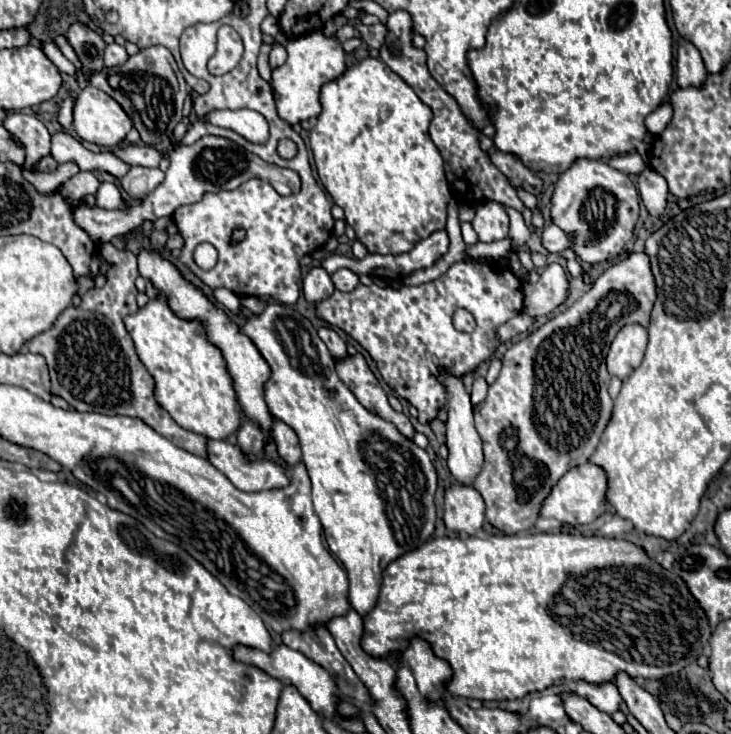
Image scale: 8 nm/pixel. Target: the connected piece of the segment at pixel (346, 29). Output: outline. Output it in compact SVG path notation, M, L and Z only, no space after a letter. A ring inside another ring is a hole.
M346 24L337 30L333 35L333 38L337 39L340 43L343 43L349 38L360 38L360 33L352 26Z

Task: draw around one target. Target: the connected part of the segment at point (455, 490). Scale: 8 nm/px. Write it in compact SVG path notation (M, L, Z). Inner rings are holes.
M454 484L444 494L444 524L448 530L474 536L484 526L484 500L472 486Z

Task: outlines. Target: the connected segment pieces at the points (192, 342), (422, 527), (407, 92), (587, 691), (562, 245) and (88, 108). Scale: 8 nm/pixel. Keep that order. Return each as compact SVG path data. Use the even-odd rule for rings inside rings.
M164 296L150 300L136 314L124 318L142 364L156 380L158 404L186 430L214 440L226 440L240 426L240 410L232 380L218 348L206 340L196 320L180 320L168 308Z
M268 304L266 310L260 314L260 316L250 316L246 320L246 324L242 326L242 332L256 344L256 348L260 350L260 354L266 358L266 362L270 364L272 368L272 376L270 380L266 382L266 404L270 408L270 412L286 422L288 426L294 428L294 432L298 434L300 438L300 446L302 446L302 462L310 474L310 482L312 482L312 504L314 504L314 514L320 518L322 522L322 528L324 528L324 536L326 536L326 542L328 542L328 548L330 552L344 564L346 572L348 572L348 580L350 580L350 604L352 608L364 618L366 614L370 614L370 610L376 606L378 602L378 590L382 586L382 570L394 562L396 558L400 558L402 554L410 552L410 550L416 550L418 546L426 544L430 540L430 536L434 534L434 528L436 528L436 506L434 506L434 494L436 494L436 470L434 470L434 464L428 456L426 450L422 450L420 446L416 446L412 440L408 440L392 422L386 422L384 418L380 418L378 414L374 414L372 410L364 408L358 398L350 392L350 388L338 378L336 370L332 370L332 358L330 358L330 352L326 350L324 342L318 338L314 326L304 318L300 316L294 308L290 306L282 306L282 304Z
M364 58L362 62L354 62L348 66L348 70L340 78L322 86L322 114L316 118L316 124L310 130L310 148L312 148L314 160L316 160L318 178L324 184L326 192L332 196L332 200L346 212L346 222L354 228L358 240L372 254L404 254L406 250L412 250L416 242L428 238L432 232L442 230L446 226L446 206L450 202L450 188L448 188L448 182L444 176L442 156L438 154L438 148L434 146L434 142L430 142L430 136L426 138L430 120L432 120L432 110L416 96L416 92L398 74L394 74L378 58Z
M580 680L580 682L576 682L576 694L580 698L586 698L598 710L608 712L608 714L614 714L622 704L622 696L618 694L618 688L612 682L596 686L596 684L588 684L588 682Z
M550 224L544 228L542 244L546 246L548 252L564 252L570 248L570 236L562 228Z
M86 86L76 98L74 130L82 140L110 148L126 138L132 122L114 98L94 86Z

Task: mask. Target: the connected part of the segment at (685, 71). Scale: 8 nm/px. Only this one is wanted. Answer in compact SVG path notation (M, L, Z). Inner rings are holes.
M684 38L678 44L676 54L676 66L678 66L678 86L702 86L706 80L706 68L702 62L700 52L694 48L694 44L686 42Z

